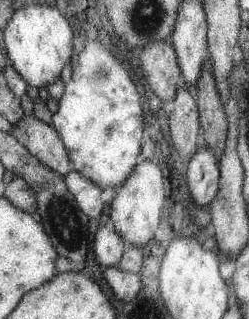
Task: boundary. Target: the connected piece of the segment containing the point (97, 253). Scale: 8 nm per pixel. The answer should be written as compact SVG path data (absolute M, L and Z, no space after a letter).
M110 224L98 227L92 246L94 259L103 269L113 268L122 258L127 246Z

